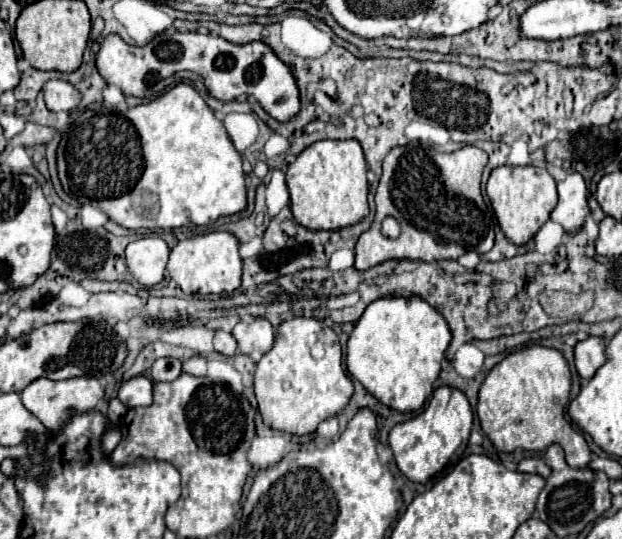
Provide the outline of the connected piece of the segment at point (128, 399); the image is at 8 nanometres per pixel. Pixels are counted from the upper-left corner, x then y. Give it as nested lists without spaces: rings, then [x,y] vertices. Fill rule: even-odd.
[[[135,376],[127,380],[119,390],[119,400],[127,408],[149,406],[153,402],[153,382],[145,376]]]

